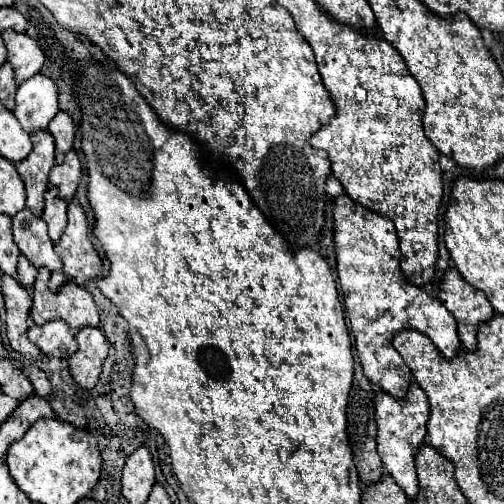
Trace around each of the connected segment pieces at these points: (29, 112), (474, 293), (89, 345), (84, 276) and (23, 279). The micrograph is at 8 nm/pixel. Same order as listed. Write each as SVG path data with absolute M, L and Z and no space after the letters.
M37 73L35 77L19 85L15 97L17 107L13 113L19 119L21 127L25 127L25 131L29 133L47 129L49 121L59 111L57 99L59 99L59 89L55 81L47 75Z
M449 269L441 281L439 299L457 319L457 331L463 347L467 351L475 351L479 325L495 315L485 293L469 285L457 269Z
M83 327L77 333L79 351L69 357L69 367L73 379L83 389L93 389L99 381L103 361L109 353L109 341L99 327Z
M73 199L73 201L69 203L67 217L69 217L67 227L65 227L61 239L55 243L55 253L61 257L63 267L51 273L51 279L49 279L49 287L51 287L51 289L57 289L59 285L63 285L65 281L71 281L71 279L73 279L75 283L85 285L89 279L95 279L97 275L103 273L103 261L101 261L101 257L99 257L93 241L91 241L91 235L93 235L91 231L93 231L93 227L89 225L89 219L87 219L87 215L85 215L85 211L83 211L83 207L79 205L77 199Z
M19 255L19 265L17 265L17 279L19 279L19 283L23 283L23 287L29 287L29 285L33 285L35 275L37 275L35 265L31 265L27 257Z

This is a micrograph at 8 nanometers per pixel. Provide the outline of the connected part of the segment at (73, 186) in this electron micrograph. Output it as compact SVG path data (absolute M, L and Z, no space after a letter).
M69 151L61 165L53 165L49 173L49 183L59 189L59 197L71 199L77 191L77 185L81 183L81 177L83 177L81 161L75 151Z

